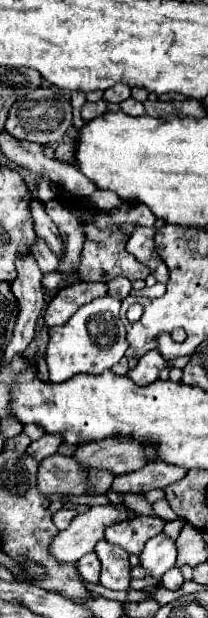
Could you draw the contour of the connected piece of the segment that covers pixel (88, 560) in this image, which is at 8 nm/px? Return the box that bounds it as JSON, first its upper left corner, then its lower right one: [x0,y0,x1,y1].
[77,552,101,582]

